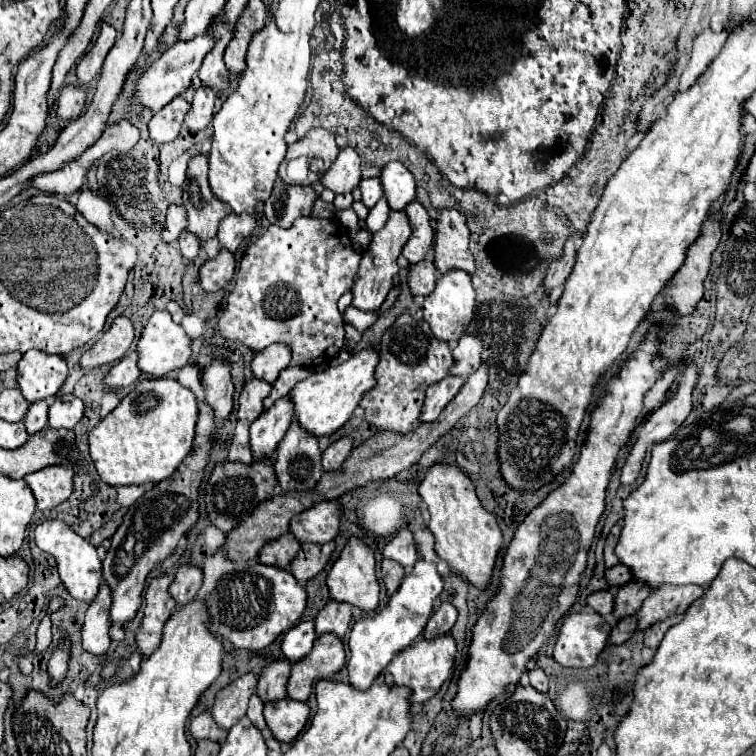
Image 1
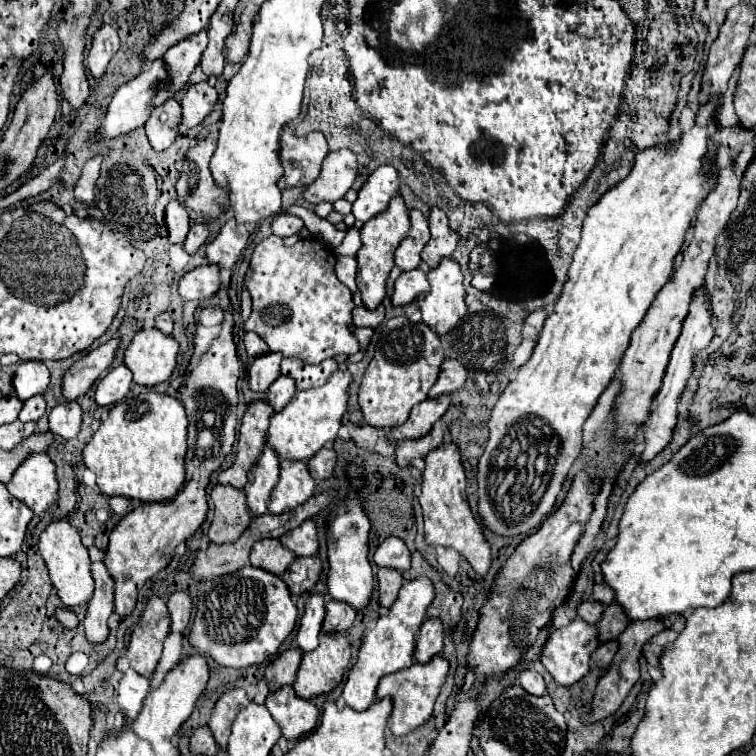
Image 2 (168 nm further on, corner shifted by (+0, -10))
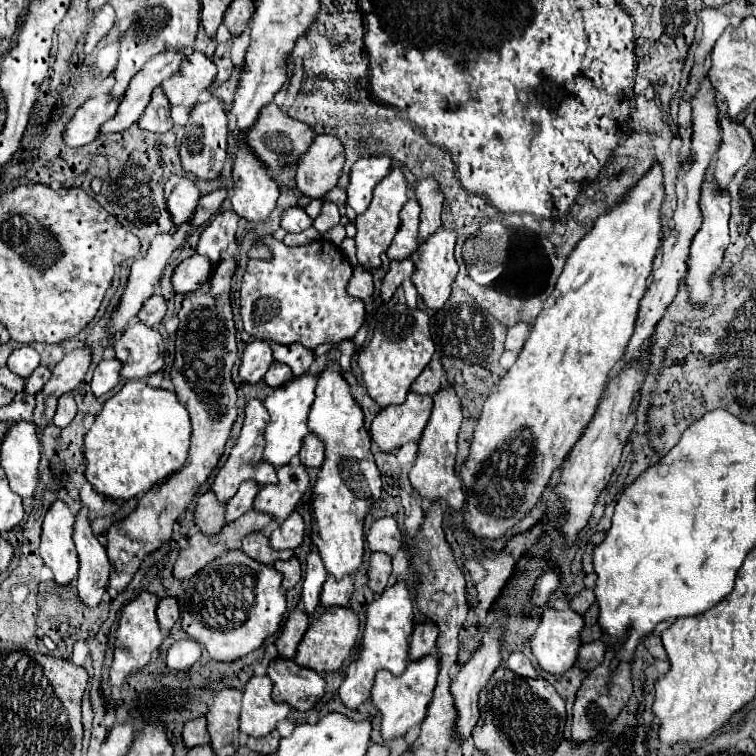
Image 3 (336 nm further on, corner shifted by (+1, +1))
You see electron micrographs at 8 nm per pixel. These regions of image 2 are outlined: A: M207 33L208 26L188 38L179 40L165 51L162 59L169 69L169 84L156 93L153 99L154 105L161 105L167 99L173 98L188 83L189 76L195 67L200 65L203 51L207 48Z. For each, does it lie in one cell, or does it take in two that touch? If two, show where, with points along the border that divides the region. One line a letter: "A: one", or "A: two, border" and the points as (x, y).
A: one

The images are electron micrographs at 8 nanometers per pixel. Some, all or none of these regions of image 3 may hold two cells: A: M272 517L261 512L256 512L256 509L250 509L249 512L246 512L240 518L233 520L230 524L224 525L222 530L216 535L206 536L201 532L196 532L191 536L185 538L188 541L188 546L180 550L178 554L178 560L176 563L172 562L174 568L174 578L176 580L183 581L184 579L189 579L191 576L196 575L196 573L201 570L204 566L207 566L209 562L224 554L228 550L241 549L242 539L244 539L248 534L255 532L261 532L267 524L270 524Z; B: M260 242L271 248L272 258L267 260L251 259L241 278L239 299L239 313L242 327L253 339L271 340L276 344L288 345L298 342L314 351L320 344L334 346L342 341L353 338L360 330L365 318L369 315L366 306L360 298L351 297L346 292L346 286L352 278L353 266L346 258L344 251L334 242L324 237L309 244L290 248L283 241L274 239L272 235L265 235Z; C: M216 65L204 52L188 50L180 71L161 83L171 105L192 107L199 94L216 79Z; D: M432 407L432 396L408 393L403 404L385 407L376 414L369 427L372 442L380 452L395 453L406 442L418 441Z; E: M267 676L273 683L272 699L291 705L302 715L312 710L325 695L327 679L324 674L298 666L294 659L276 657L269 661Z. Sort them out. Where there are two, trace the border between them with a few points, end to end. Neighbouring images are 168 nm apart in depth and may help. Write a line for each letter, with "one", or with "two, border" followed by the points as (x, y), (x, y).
A: one
B: one
C: one
D: one
E: one

